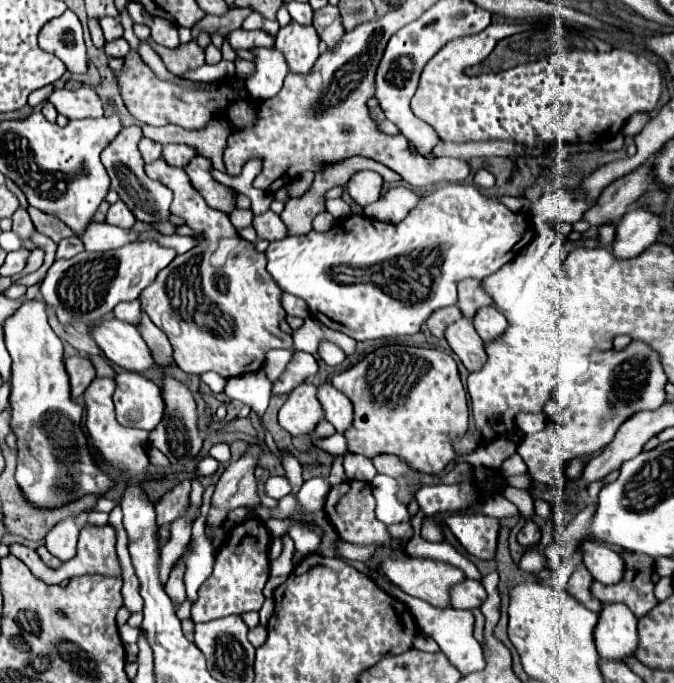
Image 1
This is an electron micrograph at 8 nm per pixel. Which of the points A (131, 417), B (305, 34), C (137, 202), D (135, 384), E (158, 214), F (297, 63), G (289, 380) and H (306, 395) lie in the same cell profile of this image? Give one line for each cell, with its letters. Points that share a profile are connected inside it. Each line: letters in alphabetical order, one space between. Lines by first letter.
A D
B F
C E
G
H

